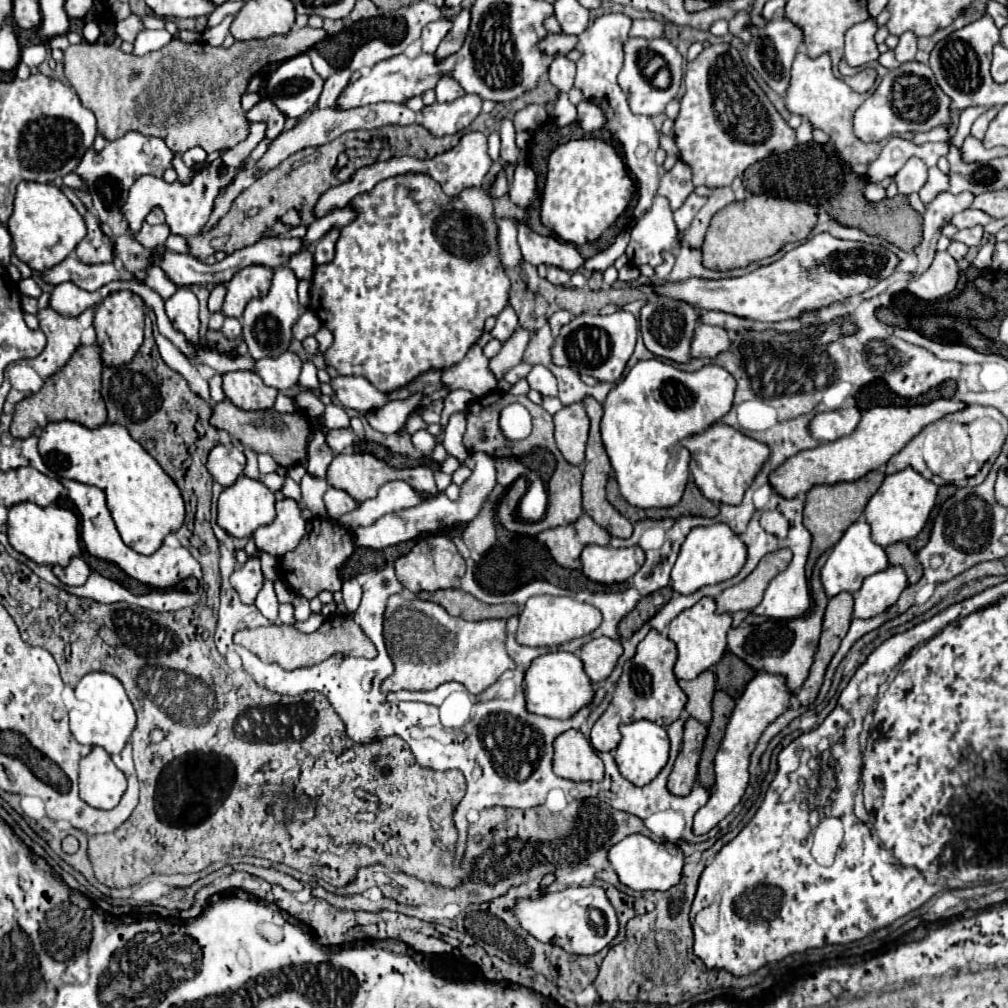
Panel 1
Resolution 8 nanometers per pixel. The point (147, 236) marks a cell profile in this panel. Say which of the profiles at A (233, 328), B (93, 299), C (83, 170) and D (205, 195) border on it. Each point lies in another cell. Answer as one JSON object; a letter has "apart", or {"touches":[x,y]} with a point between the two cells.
{"A":"apart","B":"apart","C":{"touches":[139,242]},"D":{"touches":[139,228]}}

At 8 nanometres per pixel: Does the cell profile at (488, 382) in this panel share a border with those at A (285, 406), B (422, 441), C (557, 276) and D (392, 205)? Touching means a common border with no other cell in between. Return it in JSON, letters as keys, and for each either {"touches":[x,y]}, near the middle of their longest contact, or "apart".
{"A":"apart","B":"apart","C":"apart","D":{"touches":[461,359]}}

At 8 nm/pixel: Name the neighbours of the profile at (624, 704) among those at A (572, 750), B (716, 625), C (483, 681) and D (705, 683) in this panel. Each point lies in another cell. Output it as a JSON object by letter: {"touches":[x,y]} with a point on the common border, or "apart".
{"A":{"touches":[591,743]},"B":{"touches":[677,655]},"C":"apart","D":{"touches":[684,693]}}

